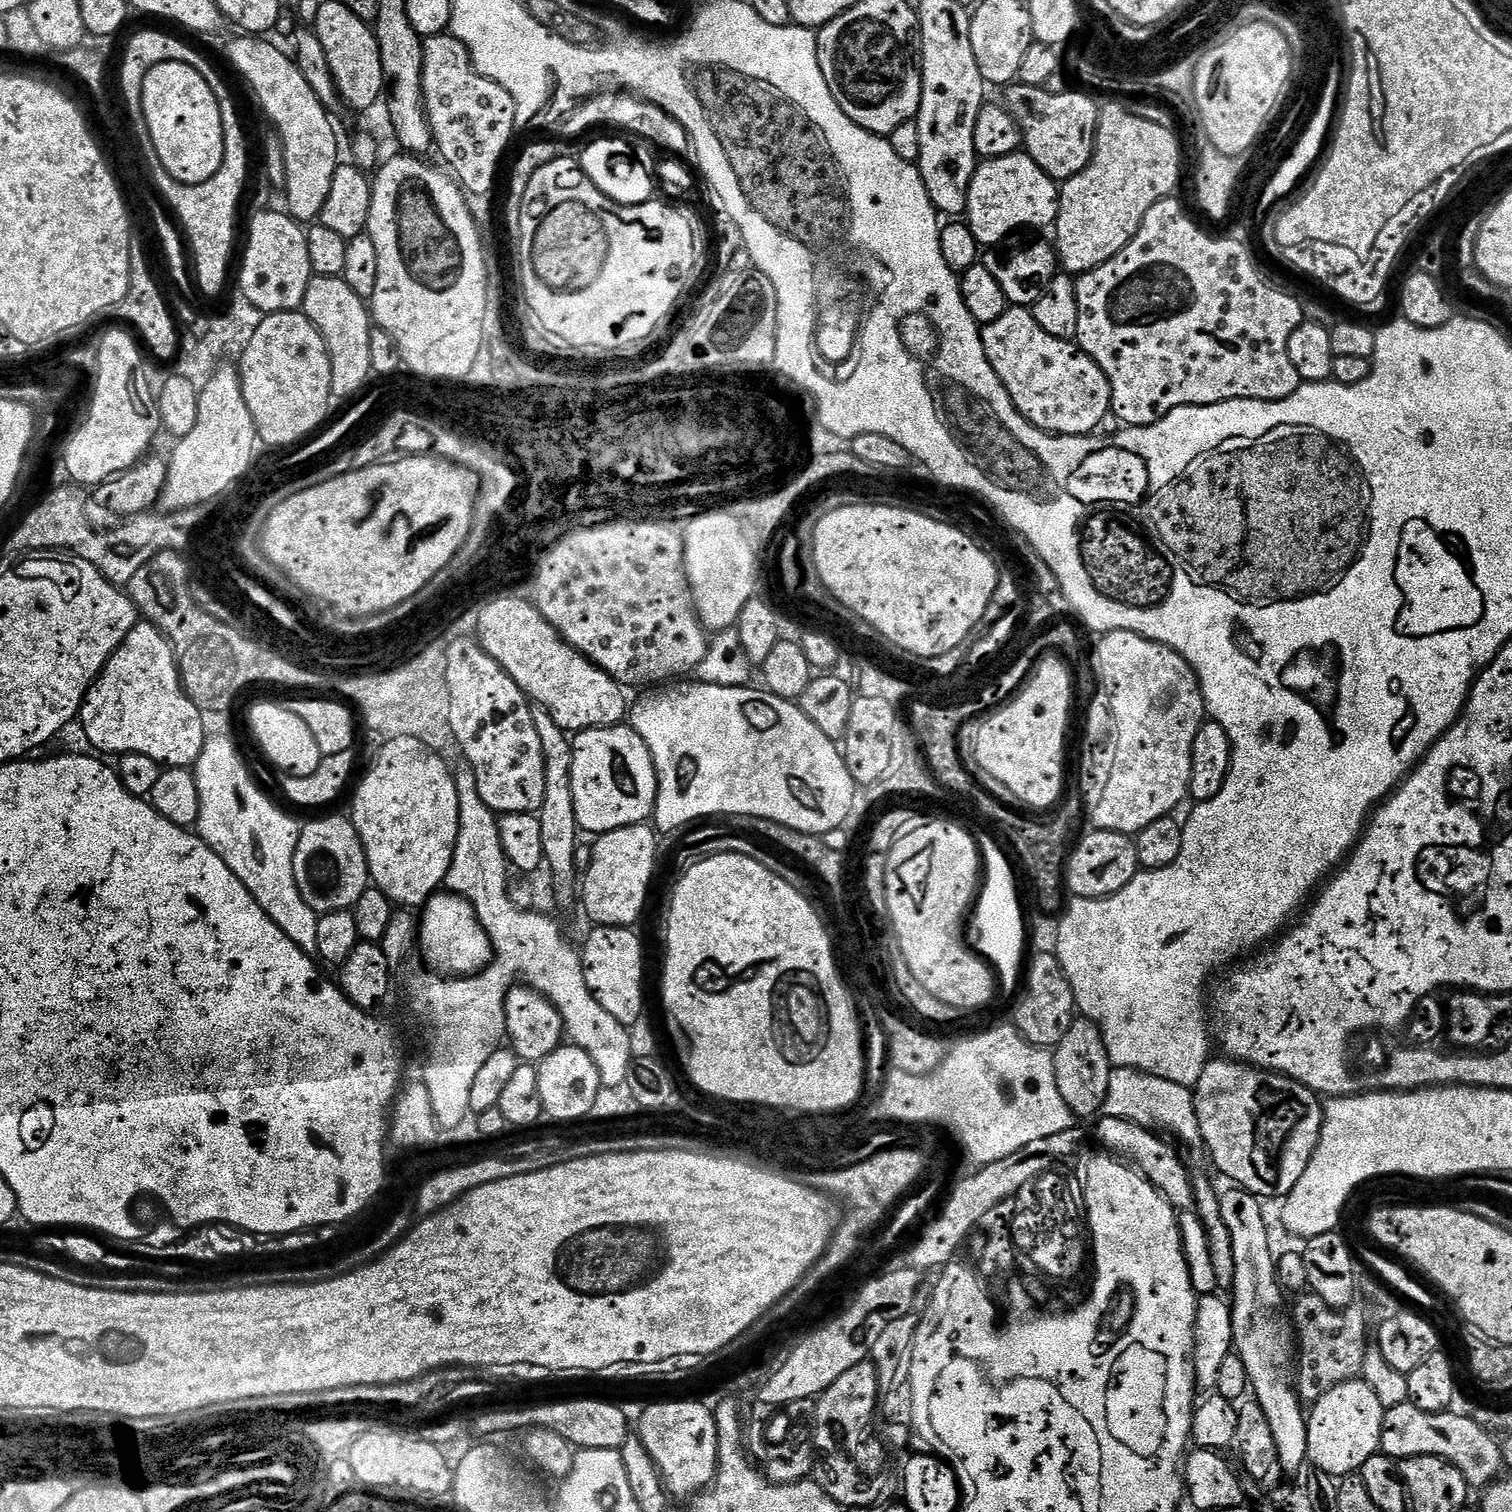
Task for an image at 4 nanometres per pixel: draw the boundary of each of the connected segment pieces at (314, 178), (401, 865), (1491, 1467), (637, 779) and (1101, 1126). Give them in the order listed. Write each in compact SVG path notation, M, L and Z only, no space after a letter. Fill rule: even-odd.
M236 34L228 48L232 64L244 75L246 83L252 87L262 111L273 124L275 135L284 147L284 169L286 178L282 195L288 199L286 211L297 222L319 221L320 211L330 198L330 182L338 167L336 160L336 132L332 129L329 109L324 107L310 90L310 82L302 78L302 70L295 59L280 48L275 48L268 38L257 38L252 34Z
M393 736L385 739L383 744L384 749L377 754L372 769L356 788L350 819L364 847L371 883L381 888L393 905L416 910L441 891L448 879L454 846L460 833L458 792L453 773L450 770L448 773L449 765L438 752L418 742L418 738Z
M1411 1402L1396 1404L1387 1409L1382 1422L1380 1452L1399 1462L1408 1456L1437 1456L1448 1460L1462 1470L1468 1484L1484 1490L1501 1475L1504 1468L1504 1456L1496 1445L1497 1437L1486 1432L1478 1422L1466 1414L1460 1416L1456 1410L1443 1412L1424 1412Z
M630 726L614 728L591 728L585 732L577 732L572 741L572 773L570 786L574 796L574 814L577 829L586 832L603 834L610 830L618 830L622 826L643 824L653 819L656 811L656 767L652 761L646 742Z
M1105 1116L1097 1119L1096 1136L1105 1140L1111 1151L1117 1157L1131 1162L1138 1171L1147 1178L1152 1185L1162 1193L1170 1202L1170 1206L1177 1213L1191 1212L1195 1209L1195 1190L1193 1186L1193 1173L1188 1173L1184 1160L1163 1140L1163 1135L1157 1134L1153 1129L1136 1125L1132 1121ZM1116 1151L1116 1152L1115 1152Z

